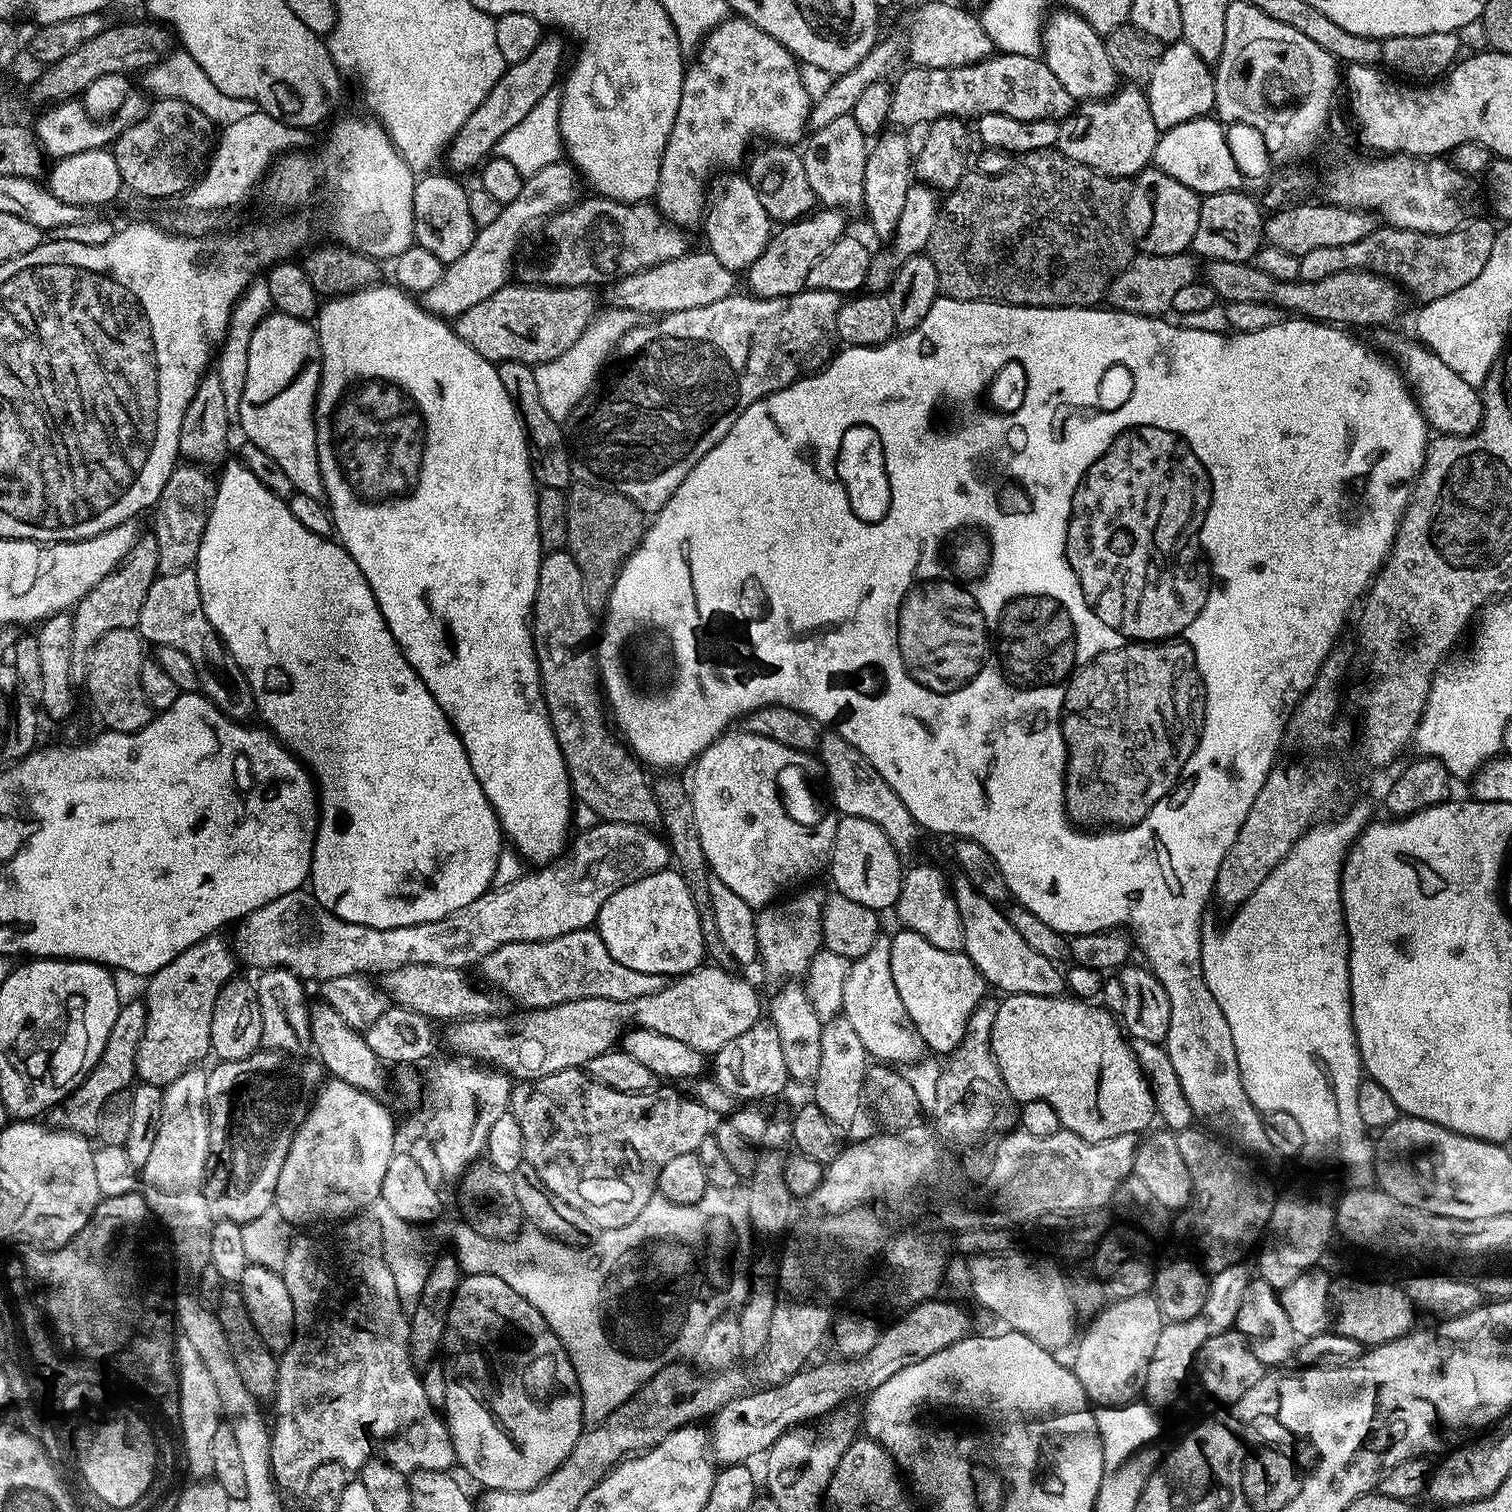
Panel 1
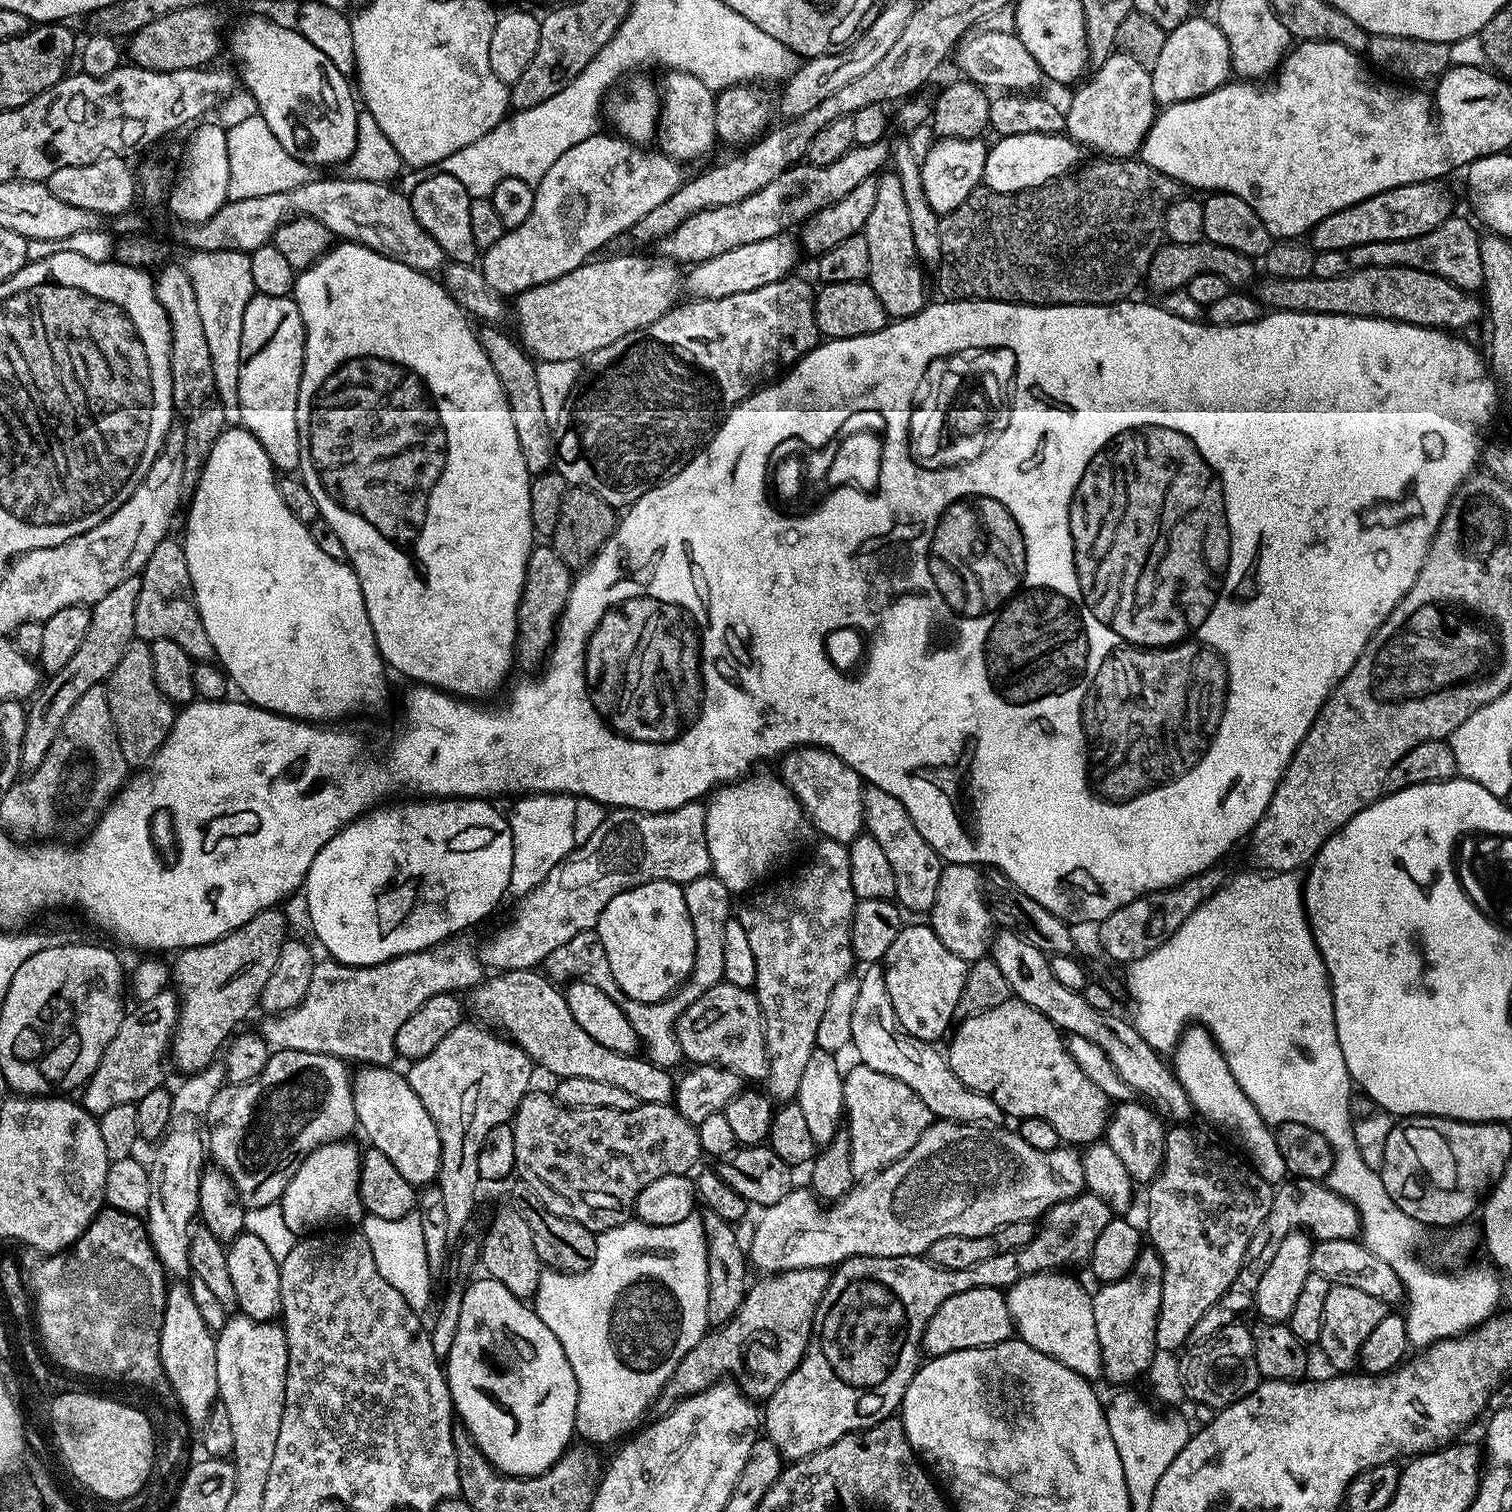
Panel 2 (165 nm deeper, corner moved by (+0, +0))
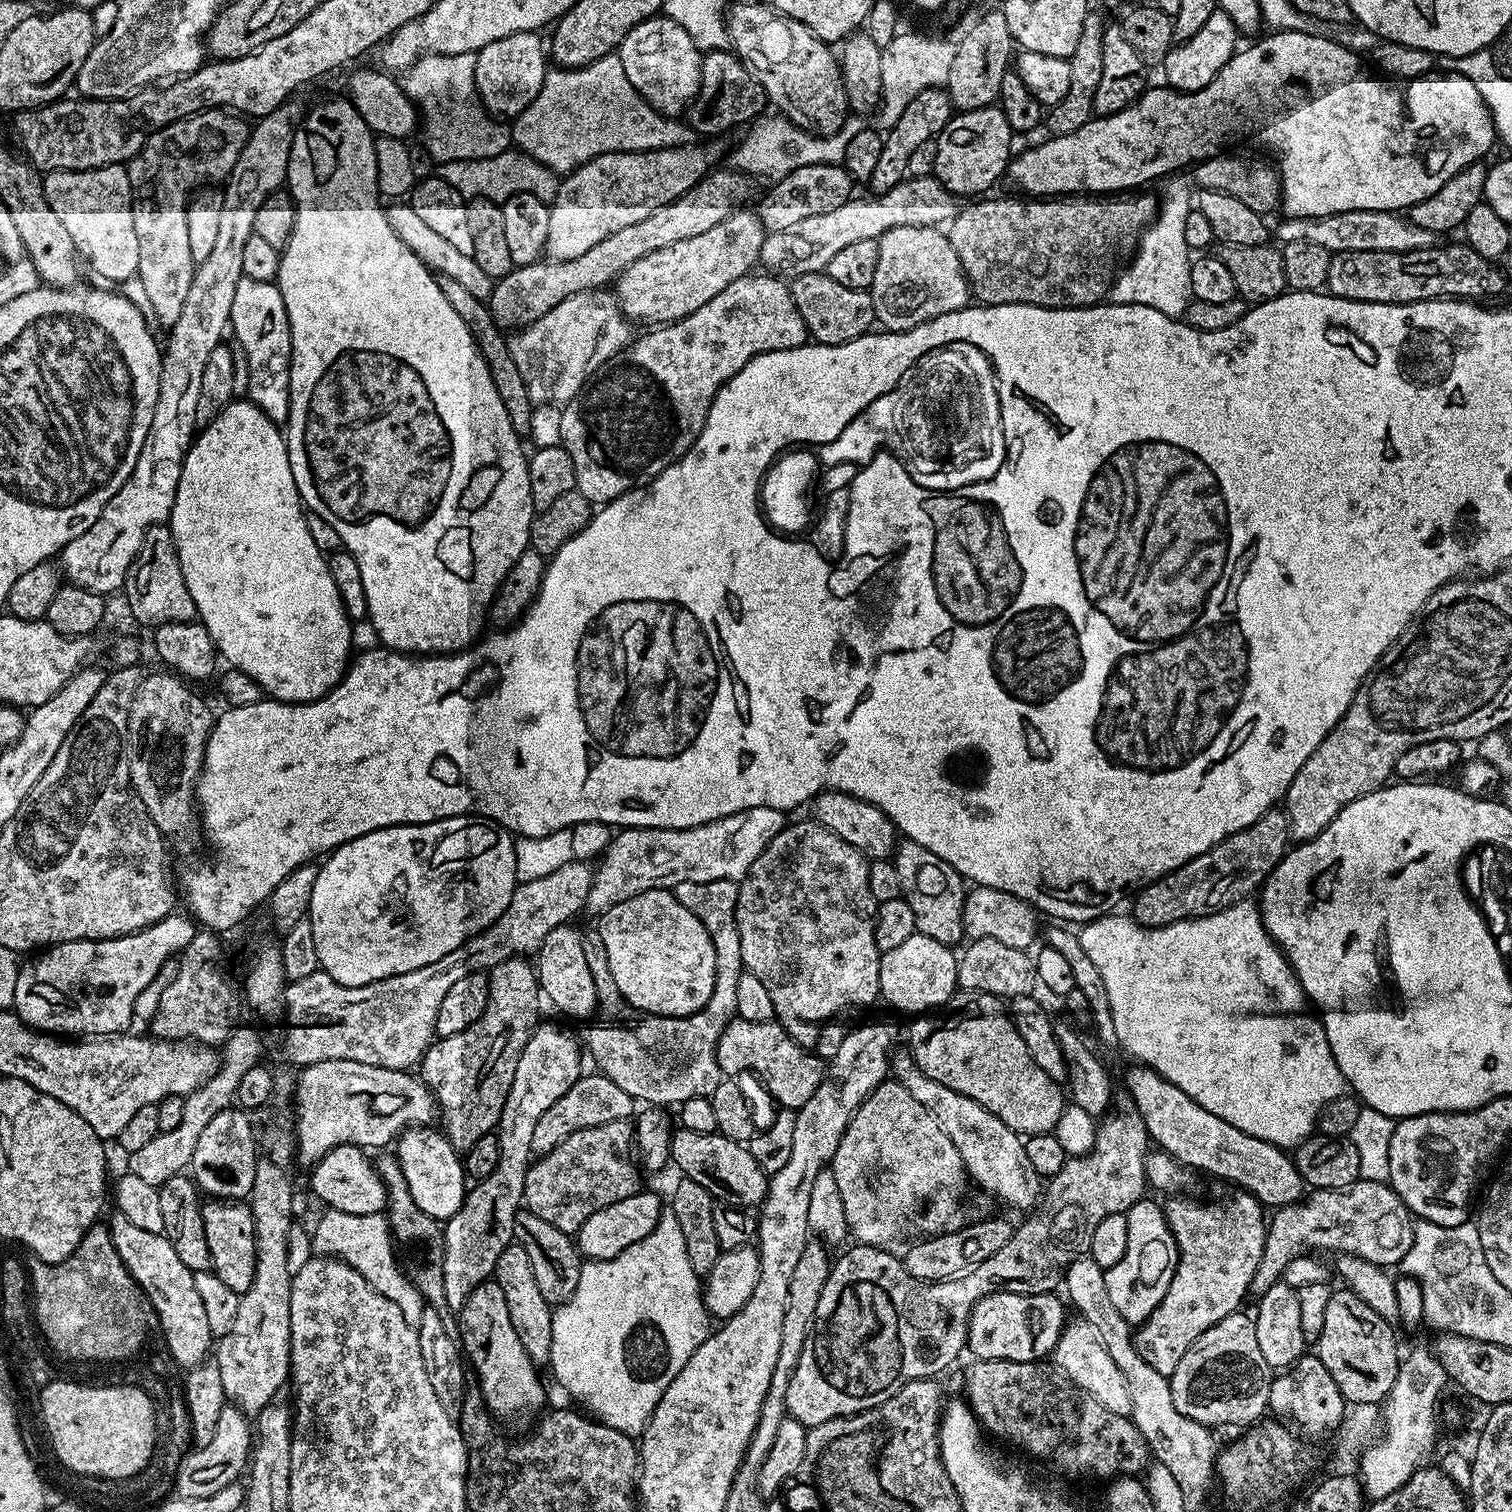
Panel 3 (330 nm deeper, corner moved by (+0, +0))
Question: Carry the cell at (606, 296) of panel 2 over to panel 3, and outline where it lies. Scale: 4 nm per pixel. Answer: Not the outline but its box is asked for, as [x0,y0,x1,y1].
[614,210,766,325]

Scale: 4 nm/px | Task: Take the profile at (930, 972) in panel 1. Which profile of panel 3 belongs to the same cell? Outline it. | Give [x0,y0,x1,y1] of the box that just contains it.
[878,932,958,1014]

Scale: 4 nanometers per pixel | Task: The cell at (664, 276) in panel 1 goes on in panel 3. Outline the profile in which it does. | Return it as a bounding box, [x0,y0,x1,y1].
[760,175,958,278]

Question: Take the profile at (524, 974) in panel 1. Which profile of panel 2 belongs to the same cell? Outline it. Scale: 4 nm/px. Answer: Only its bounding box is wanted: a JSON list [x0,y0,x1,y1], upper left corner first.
[542,874,734,1070]

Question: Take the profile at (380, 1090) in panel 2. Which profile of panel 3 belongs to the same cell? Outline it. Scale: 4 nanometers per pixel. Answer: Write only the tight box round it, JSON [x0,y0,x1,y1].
[394,1126,466,1222]

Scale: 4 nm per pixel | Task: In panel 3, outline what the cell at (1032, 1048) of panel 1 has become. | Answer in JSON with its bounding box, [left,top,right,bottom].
[907,990,1066,1137]

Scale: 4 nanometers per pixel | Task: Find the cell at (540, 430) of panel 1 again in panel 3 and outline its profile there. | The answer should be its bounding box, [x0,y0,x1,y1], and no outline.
[436,275,534,438]

